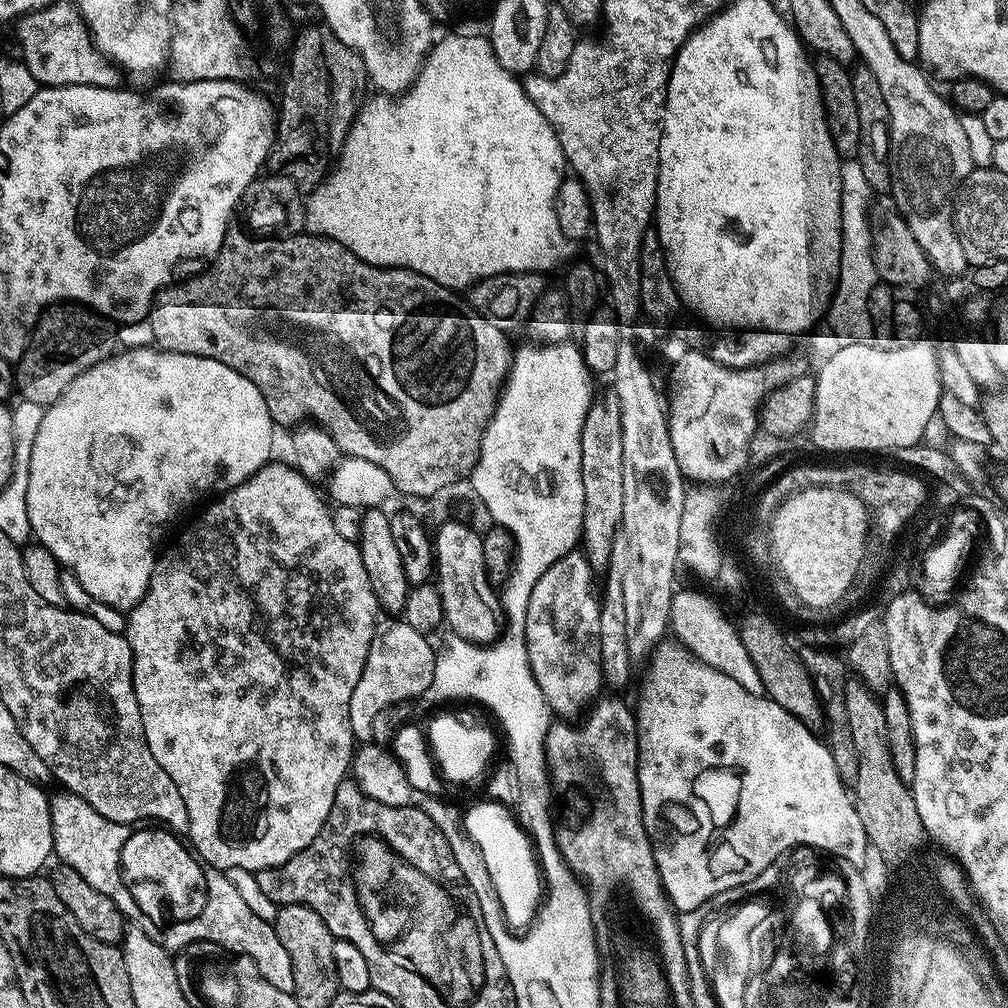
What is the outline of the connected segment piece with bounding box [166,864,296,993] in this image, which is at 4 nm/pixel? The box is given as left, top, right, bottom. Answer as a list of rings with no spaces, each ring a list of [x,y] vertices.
[[[207,864],[204,872],[208,874],[210,892],[214,896],[214,920],[202,918],[196,924],[204,926],[180,926],[176,930],[170,930],[166,936],[166,949],[183,950],[198,940],[209,940],[219,944],[221,949],[228,951],[229,948],[236,956],[249,956],[258,966],[260,976],[266,978],[270,986],[278,986],[278,990],[283,992],[295,993],[292,959],[290,954],[286,954],[286,946],[278,942],[275,927],[269,921],[258,918],[258,914],[254,914],[254,910],[246,906],[246,901],[238,895],[238,890],[234,890],[234,886],[230,886],[227,875],[221,869]]]

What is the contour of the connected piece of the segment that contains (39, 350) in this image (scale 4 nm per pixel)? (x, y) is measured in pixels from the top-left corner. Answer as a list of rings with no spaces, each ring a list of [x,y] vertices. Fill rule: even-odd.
[[[61,302],[45,308],[32,330],[28,347],[14,364],[14,388],[19,399],[41,406],[53,404],[78,374],[117,351],[116,331],[107,316],[82,304]]]

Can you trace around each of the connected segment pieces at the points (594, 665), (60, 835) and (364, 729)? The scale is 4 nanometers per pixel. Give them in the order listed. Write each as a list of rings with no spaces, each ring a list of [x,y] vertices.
[[[573,550],[568,552],[562,558],[558,558],[558,562],[554,562],[554,566],[550,566],[550,570],[543,572],[538,578],[538,582],[534,582],[534,590],[530,594],[530,602],[526,606],[524,641],[528,651],[528,661],[532,667],[534,678],[546,698],[549,709],[560,718],[571,717],[568,715],[583,700],[589,699],[588,701],[591,701],[601,691],[599,688],[602,688],[599,654],[601,601],[598,596],[595,596],[596,580],[592,575],[594,575],[592,563],[583,551]]]
[[[60,790],[57,796],[53,795],[50,800],[52,809],[52,847],[54,856],[60,864],[69,864],[94,890],[106,894],[118,906],[118,910],[124,913],[129,921],[136,916],[136,906],[122,888],[120,880],[116,878],[116,854],[122,844],[122,840],[128,834],[128,824],[110,822],[94,810],[78,794],[67,790]]]
[[[402,618],[384,619],[376,625],[376,633],[370,642],[370,654],[366,654],[366,666],[362,670],[362,678],[358,678],[358,686],[354,686],[354,694],[350,694],[350,730],[353,737],[360,742],[373,739],[374,718],[378,718],[382,710],[386,710],[392,704],[412,702],[415,696],[423,697],[434,678],[436,652],[428,645],[429,637],[423,632],[414,630],[414,626],[407,624]]]

